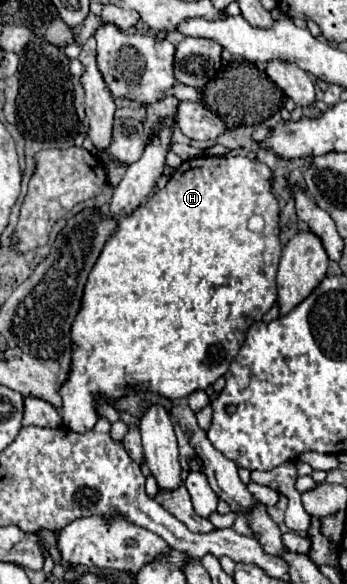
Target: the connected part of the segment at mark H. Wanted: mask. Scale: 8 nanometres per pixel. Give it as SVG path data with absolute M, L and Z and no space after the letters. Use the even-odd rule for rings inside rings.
M200 156L200 158L192 158L180 164L180 168L174 170L174 174L170 176L168 184L154 192L152 198L148 198L148 202L144 206L138 206L138 210L134 210L130 216L122 218L118 230L108 238L98 262L94 264L86 288L84 288L84 296L82 296L82 306L80 312L76 316L76 322L72 326L72 340L76 344L76 350L72 354L72 372L66 380L66 384L60 388L60 396L62 396L62 420L64 426L74 430L74 432L88 432L94 428L96 420L100 418L94 404L96 404L96 394L100 394L104 400L116 400L122 394L122 388L128 386L138 386L142 390L150 390L150 392L158 392L170 400L178 400L178 398L186 398L188 394L192 394L194 390L206 390L210 384L214 384L214 380L218 380L220 376L224 376L230 368L230 362L236 358L242 340L246 338L246 330L250 328L250 324L254 324L256 320L262 320L262 316L276 304L278 300L278 290L276 290L276 270L278 270L278 256L282 256L282 244L280 244L280 208L276 206L276 198L272 194L272 172L266 164L246 158L246 156ZM260 214L264 218L264 228L262 232L254 232L248 228L248 220Z

